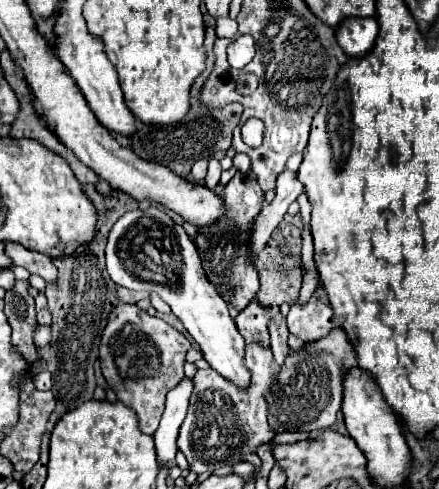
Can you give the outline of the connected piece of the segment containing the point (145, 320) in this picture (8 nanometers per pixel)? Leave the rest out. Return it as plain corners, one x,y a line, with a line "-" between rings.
118,304
110,314
100,340
100,366
106,382
114,388
118,400
130,406
140,420
144,434
154,434
164,412
164,398
184,378
186,352
190,340
162,318
150,316
134,304

